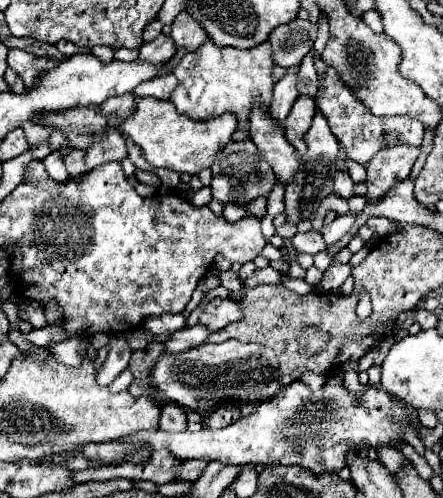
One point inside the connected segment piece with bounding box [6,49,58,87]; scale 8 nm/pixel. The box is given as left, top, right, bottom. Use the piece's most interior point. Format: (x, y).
(27, 66)

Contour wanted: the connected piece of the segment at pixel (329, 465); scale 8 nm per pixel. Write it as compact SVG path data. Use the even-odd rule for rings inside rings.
M294 381L292 385L286 385L276 397L262 401L254 413L220 431L136 431L116 441L88 443L84 445L82 455L96 465L114 465L124 461L128 453L134 453L140 447L148 447L150 451L168 449L178 461L206 459L220 461L224 465L250 463L262 467L300 465L320 475L338 473L344 469L348 465L348 453L360 451L362 447L394 447L392 443L398 441L394 435L402 435L402 425L414 425L412 409L408 409L400 399L392 397L380 387L366 385L360 393L352 393L344 385L324 383L318 391L310 391L306 383ZM326 395L330 395L330 399L326 399Z

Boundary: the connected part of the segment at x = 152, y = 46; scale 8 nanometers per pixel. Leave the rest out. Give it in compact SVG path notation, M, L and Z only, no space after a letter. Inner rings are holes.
M160 33L156 39L152 39L152 41L148 41L148 43L144 43L140 47L140 55L138 57L142 61L150 61L154 65L162 65L174 55L174 51L176 51L176 47L174 47L172 37Z

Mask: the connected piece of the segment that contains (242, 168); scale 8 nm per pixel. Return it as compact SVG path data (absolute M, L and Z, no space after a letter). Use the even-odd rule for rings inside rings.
M250 139L240 143L228 143L216 155L216 161L212 165L212 183L210 183L212 197L224 205L236 203L236 201L242 205L248 205L256 197L270 195L270 191L274 189L274 183L276 183L276 177L272 173L272 167L264 161L264 157L260 157L256 145Z

